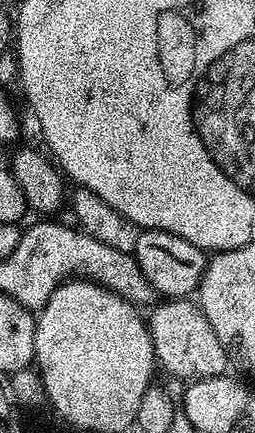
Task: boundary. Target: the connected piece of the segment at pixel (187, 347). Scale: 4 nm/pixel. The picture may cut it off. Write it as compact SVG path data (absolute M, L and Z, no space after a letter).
M163 299L150 313L151 317L146 318L147 330L151 333L158 368L162 372L164 369L164 374L190 383L206 377L222 377L228 372L229 362L225 347L221 347L213 327L209 327L209 319L205 319L194 300Z

